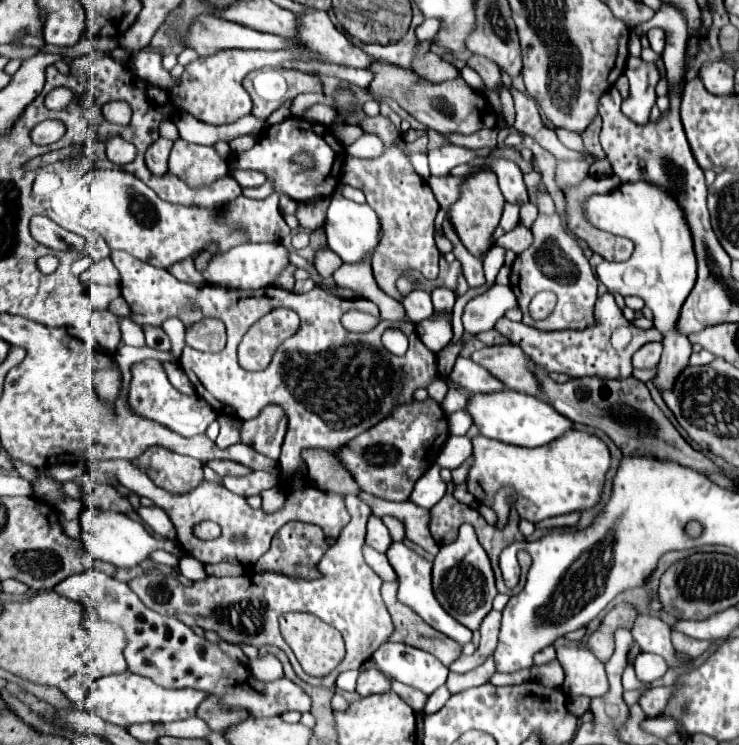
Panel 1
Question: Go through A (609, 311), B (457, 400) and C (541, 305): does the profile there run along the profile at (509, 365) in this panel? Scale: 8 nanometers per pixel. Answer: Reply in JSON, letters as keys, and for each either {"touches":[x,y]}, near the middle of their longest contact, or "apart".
{"A":{"touches":[523,353]},"B":"apart","C":"apart"}

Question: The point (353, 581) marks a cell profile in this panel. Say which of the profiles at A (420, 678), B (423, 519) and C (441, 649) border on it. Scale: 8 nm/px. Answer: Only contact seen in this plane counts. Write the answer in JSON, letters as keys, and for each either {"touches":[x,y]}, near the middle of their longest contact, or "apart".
{"A":{"touches":[378,647]},"B":{"touches":[365,503]},"C":{"touches":[387,611]}}

